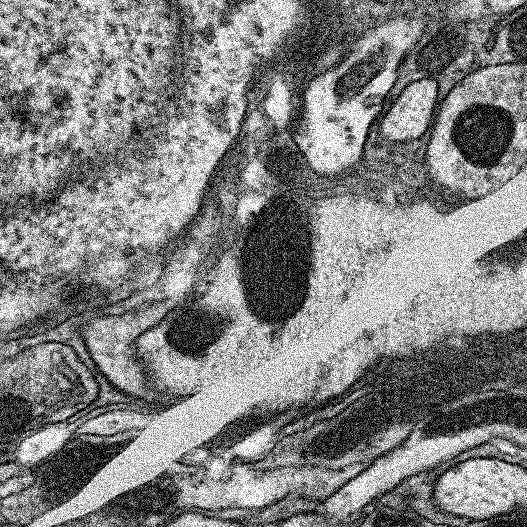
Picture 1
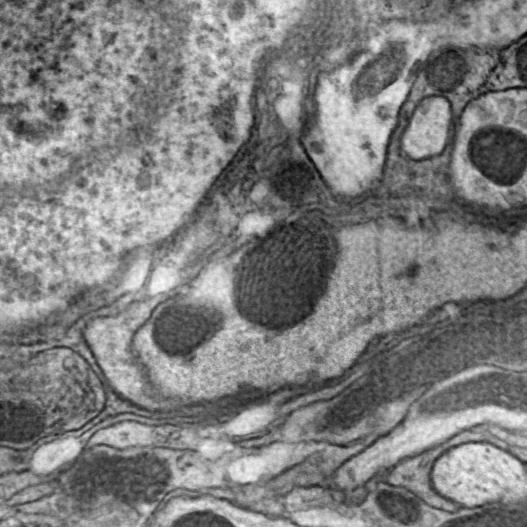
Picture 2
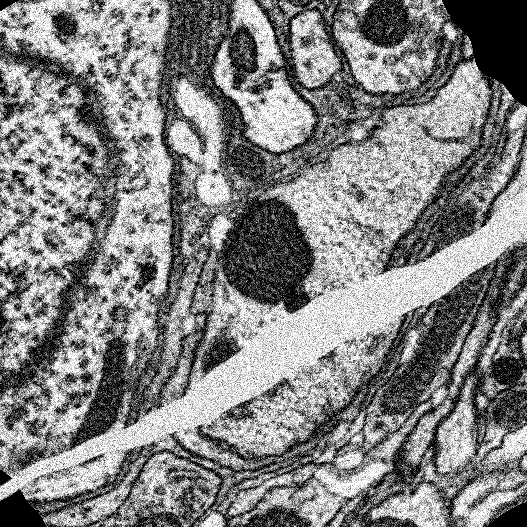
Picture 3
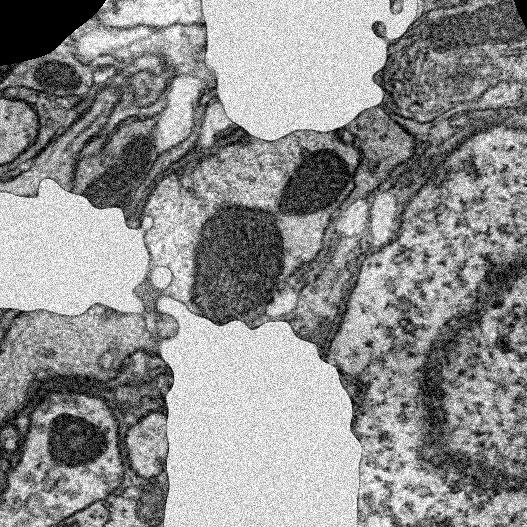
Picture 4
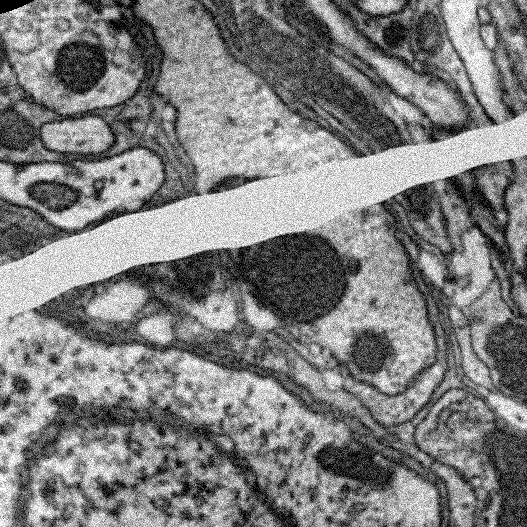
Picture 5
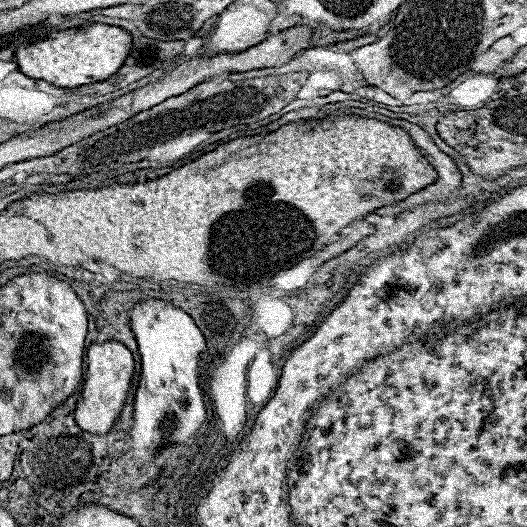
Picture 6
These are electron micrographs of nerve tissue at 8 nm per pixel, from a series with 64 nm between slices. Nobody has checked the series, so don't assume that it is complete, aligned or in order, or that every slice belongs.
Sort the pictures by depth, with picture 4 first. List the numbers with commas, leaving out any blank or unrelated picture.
4, 2, 1, 5, 3, 6

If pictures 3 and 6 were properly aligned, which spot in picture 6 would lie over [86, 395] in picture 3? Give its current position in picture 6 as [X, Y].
[517, 248]

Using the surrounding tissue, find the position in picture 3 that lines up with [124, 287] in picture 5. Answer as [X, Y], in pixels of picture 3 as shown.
[205, 105]

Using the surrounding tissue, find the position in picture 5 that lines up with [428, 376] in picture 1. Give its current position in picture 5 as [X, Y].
[279, 68]

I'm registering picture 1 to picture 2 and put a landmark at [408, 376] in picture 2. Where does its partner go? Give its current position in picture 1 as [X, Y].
[412, 397]

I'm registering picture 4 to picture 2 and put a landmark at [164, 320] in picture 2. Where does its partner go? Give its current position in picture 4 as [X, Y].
[340, 178]

